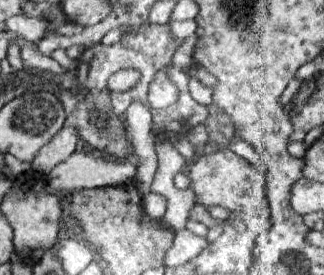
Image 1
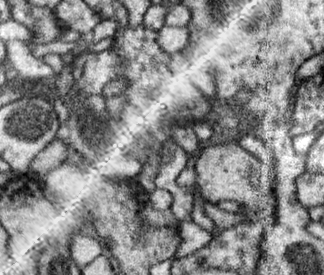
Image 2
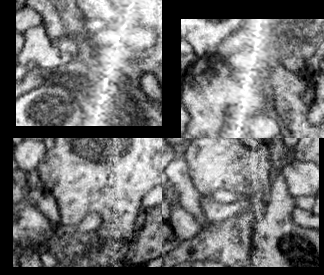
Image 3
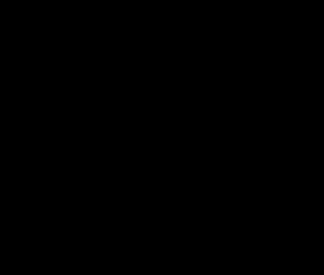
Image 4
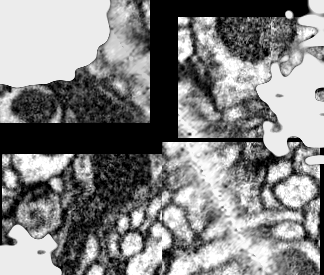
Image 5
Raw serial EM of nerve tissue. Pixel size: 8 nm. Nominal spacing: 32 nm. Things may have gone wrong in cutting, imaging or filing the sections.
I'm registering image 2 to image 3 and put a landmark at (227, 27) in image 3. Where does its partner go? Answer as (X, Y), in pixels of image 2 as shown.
(42, 145)

